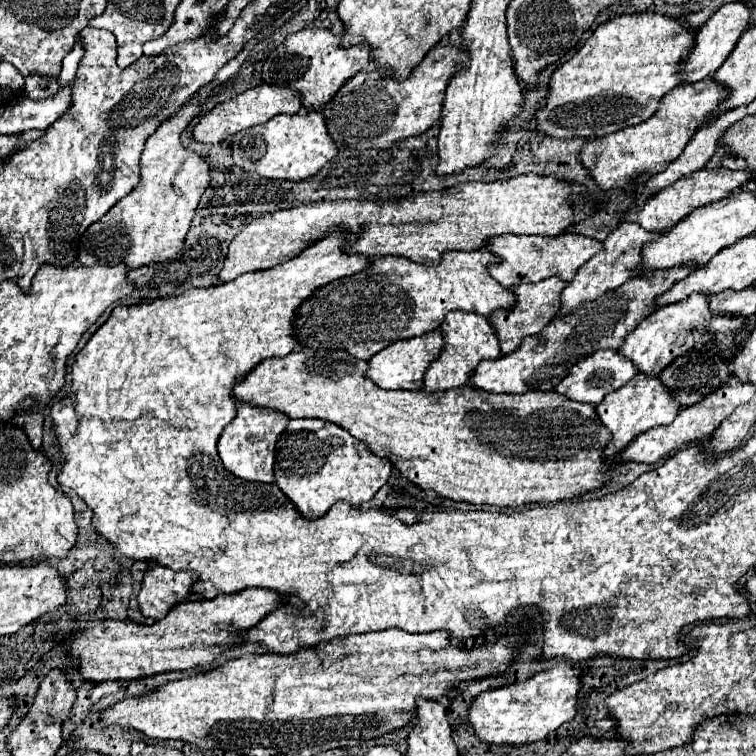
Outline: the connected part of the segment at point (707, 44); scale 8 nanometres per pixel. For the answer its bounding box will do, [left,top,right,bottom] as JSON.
[682,2,750,84]

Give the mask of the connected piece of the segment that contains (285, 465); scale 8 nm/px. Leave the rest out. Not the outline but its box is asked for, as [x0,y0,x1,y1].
[276,420,390,520]

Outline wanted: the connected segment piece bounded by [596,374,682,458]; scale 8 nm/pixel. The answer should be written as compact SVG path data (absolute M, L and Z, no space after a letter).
M636 374L626 386L622 386L620 390L610 392L598 406L598 418L610 428L612 432L612 442L610 446L606 446L606 456L612 458L616 456L616 452L622 452L638 434L660 426L660 424L670 424L682 406L678 406L678 402L674 402L670 390L666 390L666 386L660 382L660 378L656 376L646 376L646 374Z

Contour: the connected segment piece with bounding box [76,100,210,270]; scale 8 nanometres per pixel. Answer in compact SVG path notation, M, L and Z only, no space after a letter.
M204 100L196 104L182 106L172 118L162 122L162 126L148 138L142 152L142 178L140 184L118 202L106 216L86 230L80 240L78 264L126 264L130 270L170 260L176 252L182 250L190 222L194 218L200 196L210 186L210 164L206 158L190 148L184 148L180 142L186 126L196 118L204 108Z

